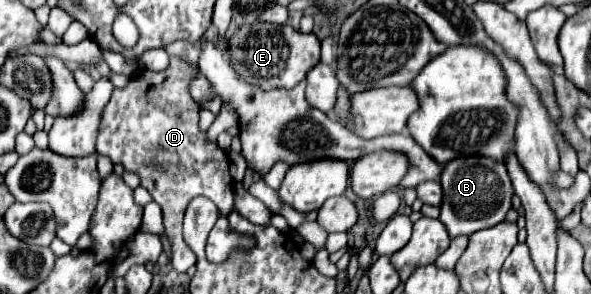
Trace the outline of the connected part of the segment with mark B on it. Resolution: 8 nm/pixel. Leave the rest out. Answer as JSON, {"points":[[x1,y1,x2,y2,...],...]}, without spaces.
{"points":[[462,156,444,164,440,174,442,184,442,204,440,220,448,228,450,238,470,236,478,230,492,228,500,224,508,210,512,208,512,182,506,172,506,166,498,160,484,156]]}

